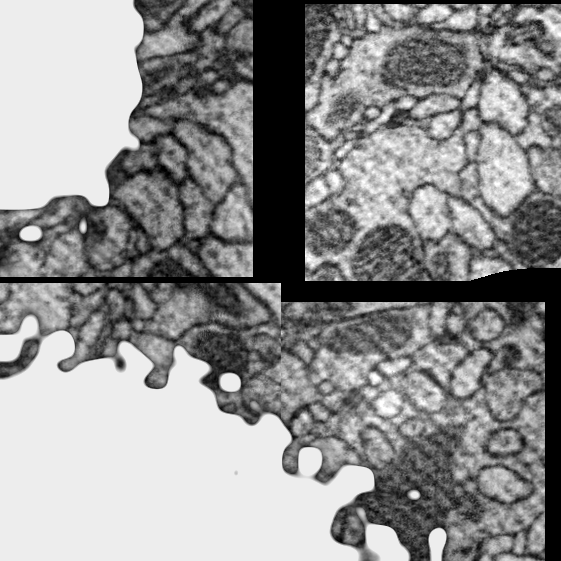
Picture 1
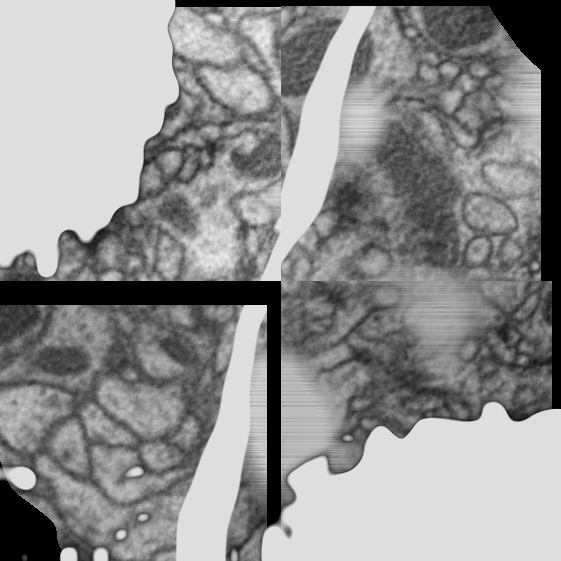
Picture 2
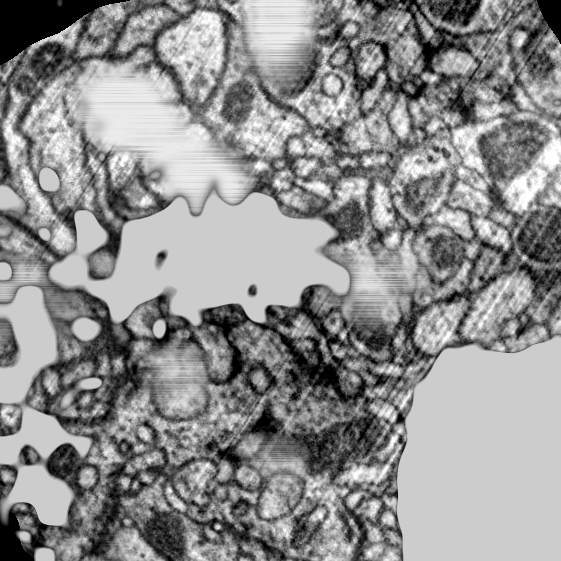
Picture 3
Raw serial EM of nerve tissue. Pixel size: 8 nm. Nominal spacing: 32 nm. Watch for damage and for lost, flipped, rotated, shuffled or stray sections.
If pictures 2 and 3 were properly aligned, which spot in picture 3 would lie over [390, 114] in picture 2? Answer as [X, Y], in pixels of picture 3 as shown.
[394, 443]

